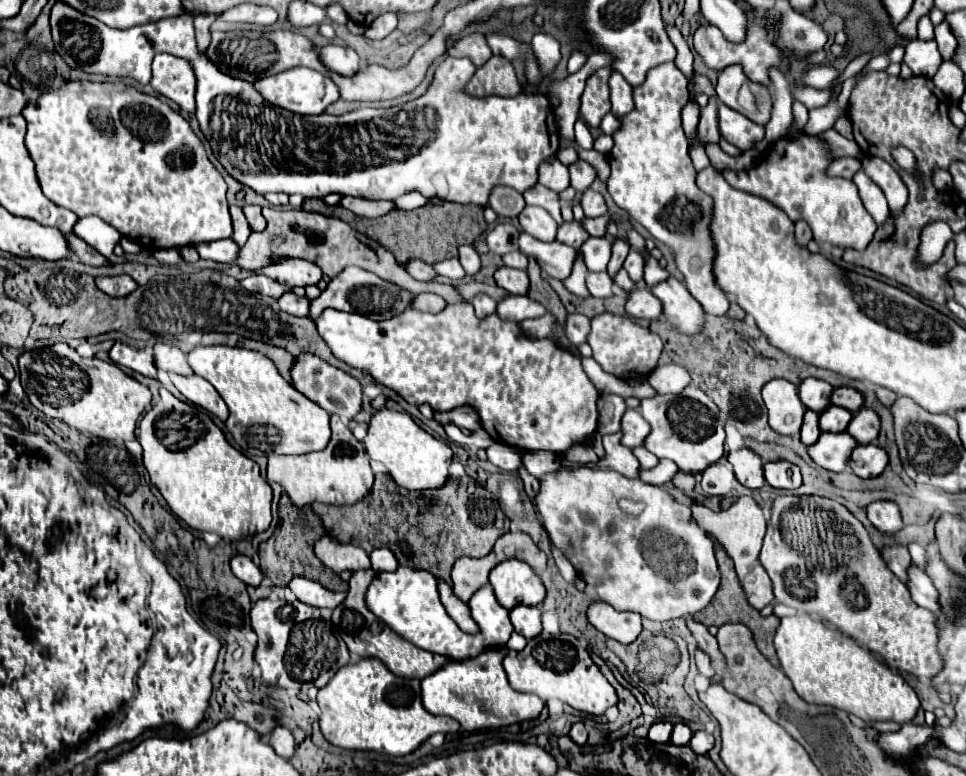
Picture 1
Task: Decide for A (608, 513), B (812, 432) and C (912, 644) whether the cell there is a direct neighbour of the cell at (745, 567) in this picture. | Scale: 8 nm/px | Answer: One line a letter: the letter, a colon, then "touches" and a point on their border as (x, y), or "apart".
A: touches (697, 523)
B: apart
C: touches (763, 565)

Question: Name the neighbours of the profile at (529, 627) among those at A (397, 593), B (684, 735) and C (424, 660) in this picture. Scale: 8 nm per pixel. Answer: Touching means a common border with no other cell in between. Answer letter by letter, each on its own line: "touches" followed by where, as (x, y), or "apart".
A: touches (511, 621)
B: apart
C: apart

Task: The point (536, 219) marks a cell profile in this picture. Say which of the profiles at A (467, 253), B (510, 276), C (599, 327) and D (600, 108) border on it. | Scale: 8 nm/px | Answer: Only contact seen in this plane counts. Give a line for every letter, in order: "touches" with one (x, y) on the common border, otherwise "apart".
A: apart
B: apart
C: apart
D: apart

